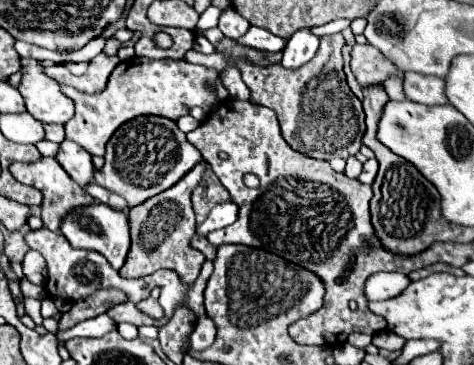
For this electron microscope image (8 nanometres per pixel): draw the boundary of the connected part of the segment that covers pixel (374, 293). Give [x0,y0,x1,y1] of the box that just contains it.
[364,273,410,301]

